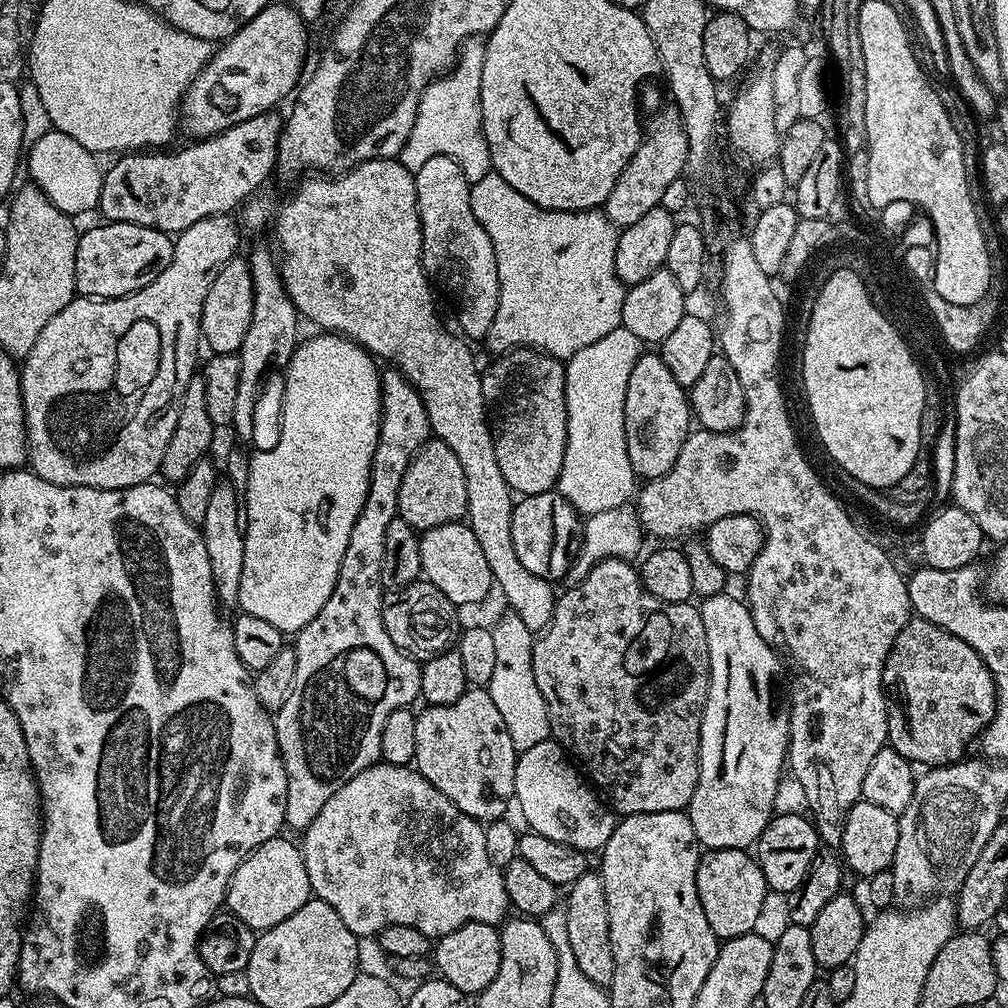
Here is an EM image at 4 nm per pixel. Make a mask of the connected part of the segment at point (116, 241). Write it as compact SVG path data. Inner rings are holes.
M100 222L97 228L92 228L88 233L83 233L78 242L76 251L76 291L79 295L90 296L102 300L112 300L115 296L129 296L131 292L142 290L172 261L173 237L157 228L147 228L137 224L114 224Z

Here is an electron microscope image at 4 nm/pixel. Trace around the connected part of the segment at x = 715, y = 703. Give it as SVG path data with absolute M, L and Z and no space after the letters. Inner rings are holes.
M727 591L717 596L705 596L699 605L702 626L706 630L710 658L710 686L702 714L700 731L700 773L698 786L688 803L686 814L694 826L694 834L705 849L751 849L760 839L762 830L772 820L776 795L780 792L780 775L786 772L788 759L788 730L776 721L772 709L772 675L782 664L775 648L758 634L752 609L743 599L728 596Z

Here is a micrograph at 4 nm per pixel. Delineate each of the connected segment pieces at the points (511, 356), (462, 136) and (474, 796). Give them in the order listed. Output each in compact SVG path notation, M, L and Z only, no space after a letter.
M518 348L493 362L482 376L482 390L489 401L504 399L504 421L494 432L498 467L509 488L520 496L553 491L560 483L562 458L568 441L568 415L564 389L564 364L535 348Z
M471 36L461 46L454 67L433 80L422 94L418 118L414 118L414 130L410 130L410 138L406 138L406 146L402 146L398 157L400 163L405 164L412 173L415 174L428 158L435 155L448 155L458 162L470 184L492 171L492 155L486 146L480 105L485 54L485 41L479 36Z
M472 686L458 702L430 704L421 709L414 726L416 771L442 790L462 814L481 822L501 819L516 795L514 770L518 753L487 687Z

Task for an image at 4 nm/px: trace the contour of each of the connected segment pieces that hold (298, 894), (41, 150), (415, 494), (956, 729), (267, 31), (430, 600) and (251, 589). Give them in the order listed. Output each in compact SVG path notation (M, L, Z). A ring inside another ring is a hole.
M281 834L262 842L262 846L255 848L240 863L238 870L234 870L234 874L230 878L226 897L227 911L233 912L238 918L242 918L242 922L246 922L246 926L250 926L253 932L257 934L278 926L278 922L286 922L286 918L290 918L290 914L294 914L294 910L302 910L304 903L313 899L310 874L306 870L301 845L297 841L295 844L294 841L287 840L286 836Z
M47 130L31 144L26 152L27 179L35 184L58 210L62 210L68 216L79 217L79 212L88 212L97 207L100 202L100 191L104 181L104 172L95 155L87 152L70 134L62 134L55 130Z
M429 438L413 456L410 466L406 466L406 474L402 474L402 486L398 490L396 510L399 519L417 530L455 524L467 517L466 474L462 474L458 457L444 440Z
M919 618L908 620L906 626L902 626L902 634L898 634L898 638L894 638L894 646L886 658L886 666L884 667L884 691L888 697L888 744L895 752L902 754L902 758L911 760L916 766L921 766L920 764L924 764L923 766L954 764L965 759L967 752L964 751L971 744L973 747L974 741L988 727L996 713L996 683L986 666L986 662L982 662L978 650L966 646L966 642L962 642L962 638L954 638L954 634L942 630L942 626L934 626L934 622Z
M269 2L246 26L223 41L208 65L193 78L180 106L178 124L182 132L192 136L188 138L206 140L238 122L273 111L279 100L287 101L302 80L300 71L308 56L308 28L287 3Z
M423 578L415 584L389 591L382 600L382 622L386 626L386 634L390 634L390 642L417 662L434 658L453 643L452 627L456 624L456 612L446 594Z
M321 331L320 336L312 336L309 340L301 339L290 358L284 376L284 417L280 420L280 437L273 448L265 452L251 453L249 459L248 485L242 493L242 508L246 512L247 526L244 528L244 557L242 558L242 586L238 586L238 608L243 614L254 614L254 618L262 618L270 622L279 632L295 634L316 617L318 610L326 606L326 598L336 585L338 570L342 566L342 558L346 558L346 546L350 546L350 534L354 530L354 522L361 520L360 515L368 497L368 487L372 477L372 459L380 437L380 381L381 373L376 373L377 361L371 352L360 344L354 343L335 332Z

